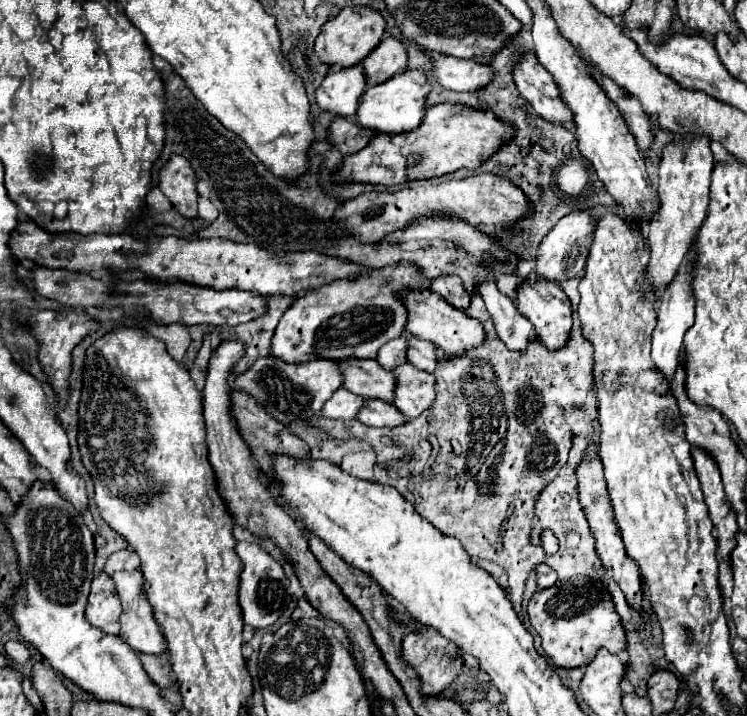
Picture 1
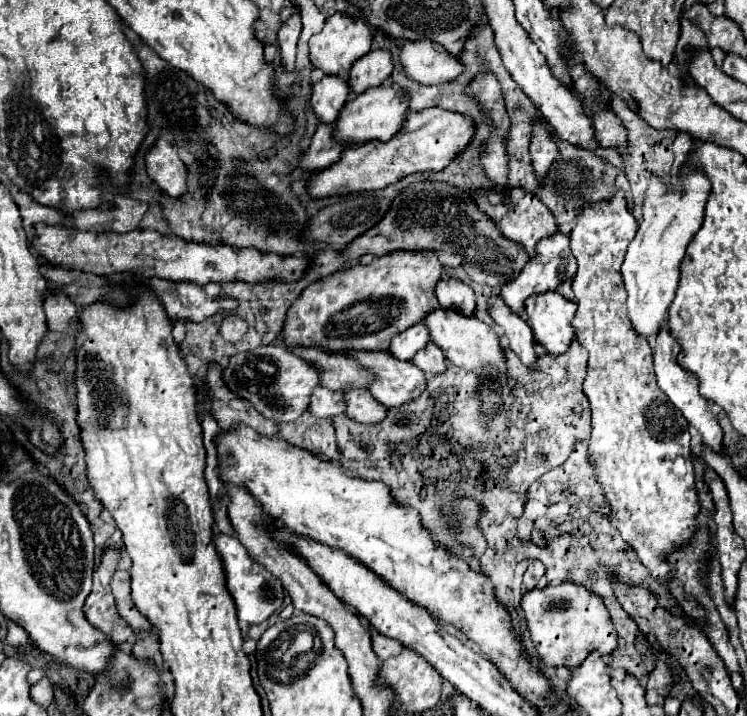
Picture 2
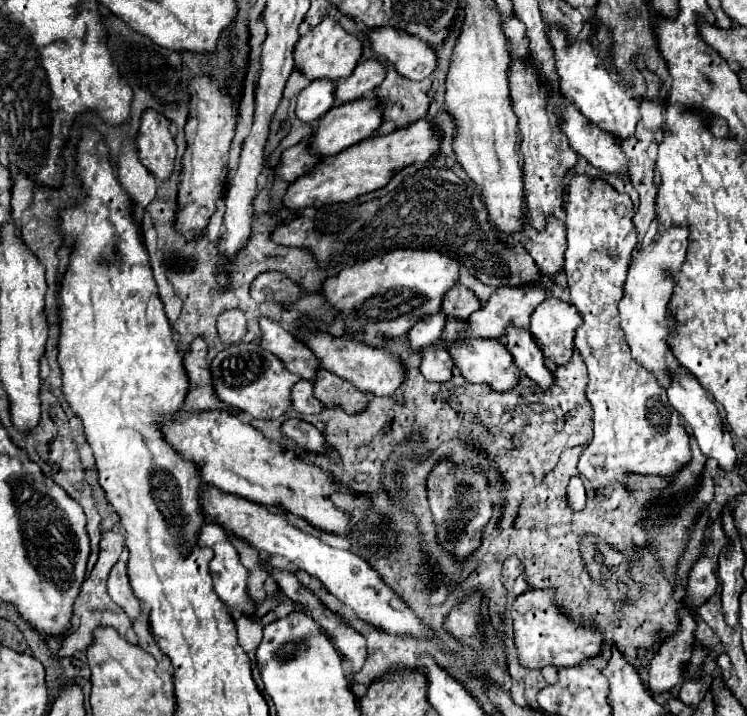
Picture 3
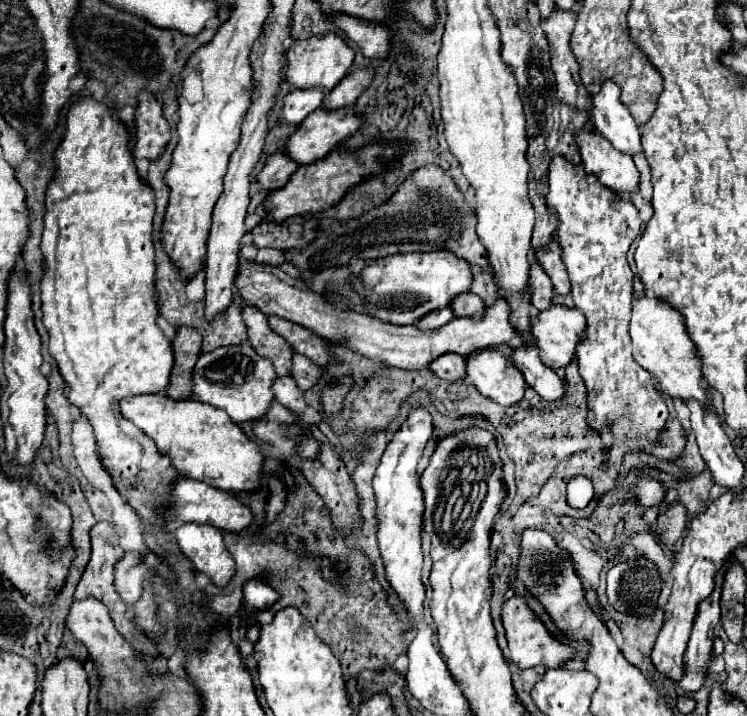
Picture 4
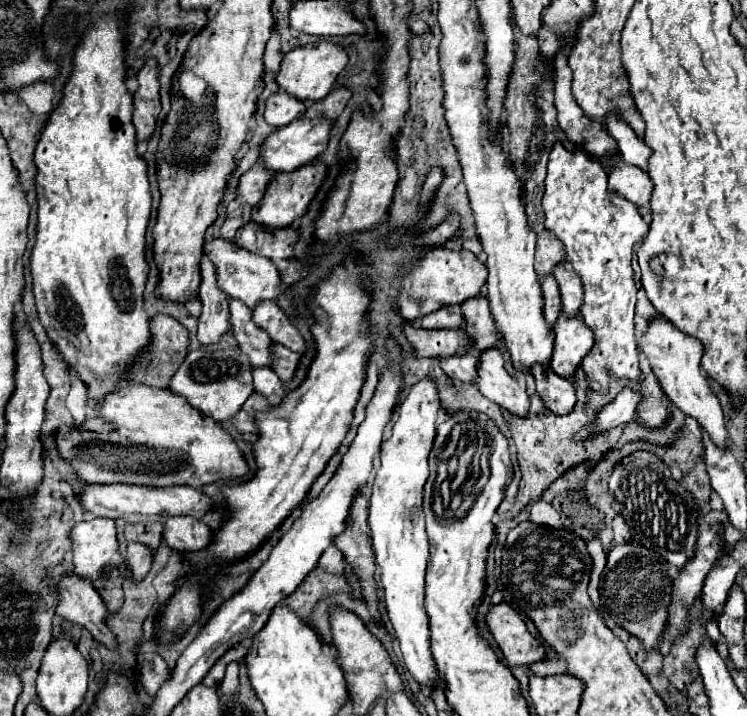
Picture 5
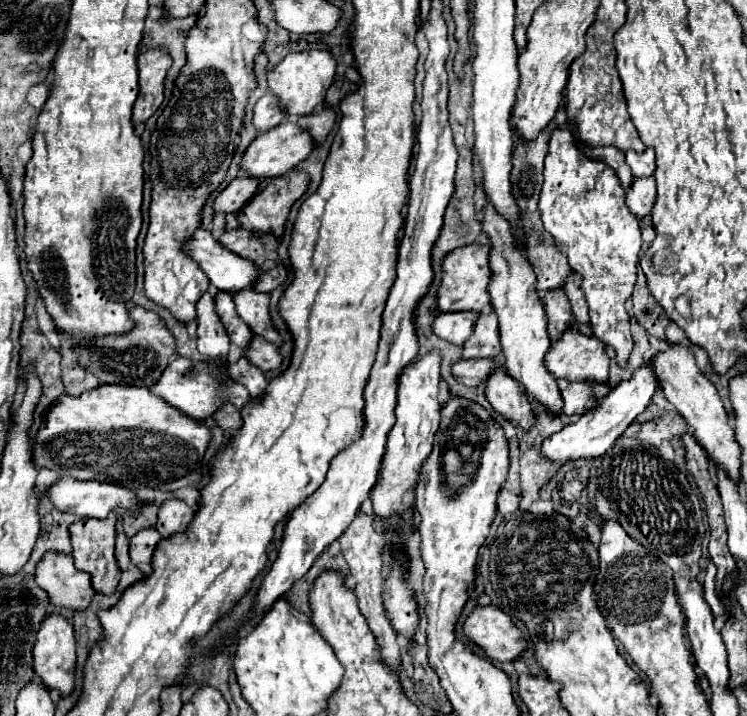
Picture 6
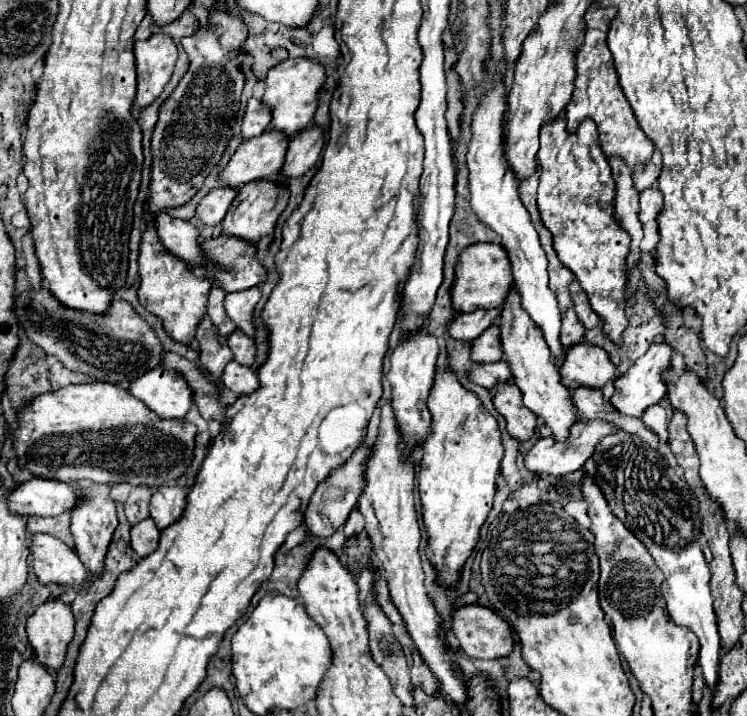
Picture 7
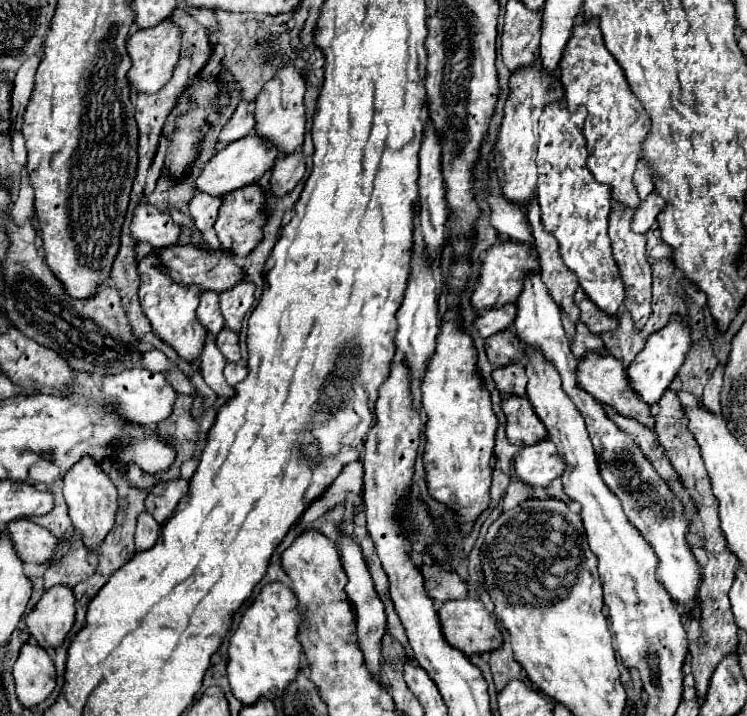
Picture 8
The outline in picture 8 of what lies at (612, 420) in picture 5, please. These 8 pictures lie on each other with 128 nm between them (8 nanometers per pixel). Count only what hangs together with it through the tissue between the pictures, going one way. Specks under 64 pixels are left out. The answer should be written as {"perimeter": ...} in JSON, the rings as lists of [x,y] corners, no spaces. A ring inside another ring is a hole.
{"perimeter":[[[674,316],[668,326],[664,326],[662,330],[654,332],[648,340],[646,340],[646,346],[644,350],[636,356],[636,360],[628,366],[626,374],[628,374],[628,380],[630,380],[630,388],[634,392],[638,392],[638,396],[648,404],[656,404],[660,400],[660,396],[664,394],[664,390],[668,388],[668,384],[674,380],[676,372],[680,370],[682,362],[684,362],[684,356],[686,352],[690,350],[690,330],[688,326],[684,324],[682,318]],[[546,438],[534,446],[522,448],[514,460],[514,470],[524,484],[546,488],[566,470],[566,462],[556,452],[554,442]]]}

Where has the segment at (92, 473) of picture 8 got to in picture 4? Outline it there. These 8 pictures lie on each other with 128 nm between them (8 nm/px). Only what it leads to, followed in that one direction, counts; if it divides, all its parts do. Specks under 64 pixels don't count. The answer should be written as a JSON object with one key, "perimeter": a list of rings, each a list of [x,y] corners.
{"perimeter":[[[98,522],[92,530],[90,530],[90,538],[92,538],[92,558],[84,570],[84,576],[80,580],[80,584],[76,586],[76,592],[74,592],[74,598],[76,600],[82,600],[82,598],[88,598],[88,596],[94,596],[96,600],[100,600],[102,604],[108,606],[110,610],[110,616],[118,628],[118,632],[140,652],[148,652],[152,656],[158,654],[158,650],[152,646],[152,642],[128,620],[126,616],[126,604],[122,604],[122,598],[118,596],[118,592],[114,592],[114,564],[118,562],[118,558],[124,554],[122,546],[118,544],[118,536],[112,528],[110,522]]]}

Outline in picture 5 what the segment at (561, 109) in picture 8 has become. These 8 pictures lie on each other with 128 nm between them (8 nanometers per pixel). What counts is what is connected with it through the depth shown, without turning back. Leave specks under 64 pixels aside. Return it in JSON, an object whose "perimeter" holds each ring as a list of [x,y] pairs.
{"perimeter":[[[554,144],[550,152],[542,208],[546,214],[546,228],[564,244],[568,260],[584,286],[580,316],[596,338],[594,348],[580,364],[590,380],[588,388],[606,394],[610,376],[642,382],[644,376],[640,372],[638,346],[634,340],[636,288],[630,260],[632,248],[646,236],[648,224],[634,204],[610,194],[606,170],[598,160],[590,160],[582,150],[568,152],[562,144]]]}

